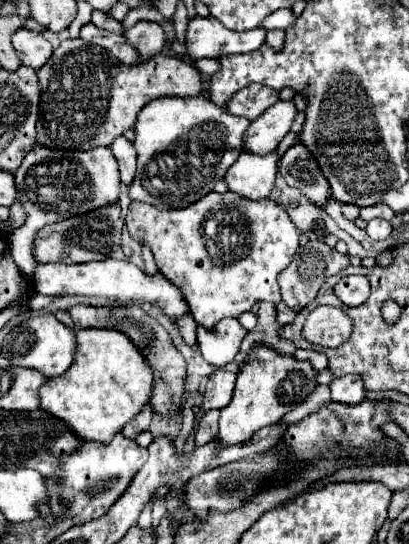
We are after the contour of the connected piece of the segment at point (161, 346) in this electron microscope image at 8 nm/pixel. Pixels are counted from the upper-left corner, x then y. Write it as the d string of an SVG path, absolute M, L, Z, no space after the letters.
M74 305L70 309L72 321L78 327L108 327L108 329L118 329L122 333L126 333L134 345L138 345L138 349L144 353L144 357L148 359L152 371L154 371L154 389L150 395L150 403L154 407L154 411L158 413L168 413L172 415L174 411L178 411L178 405L182 403L182 389L184 389L184 377L186 377L186 361L184 357L178 353L178 349L172 345L170 335L166 333L166 329L148 313L144 313L140 307L88 307L88 305Z

